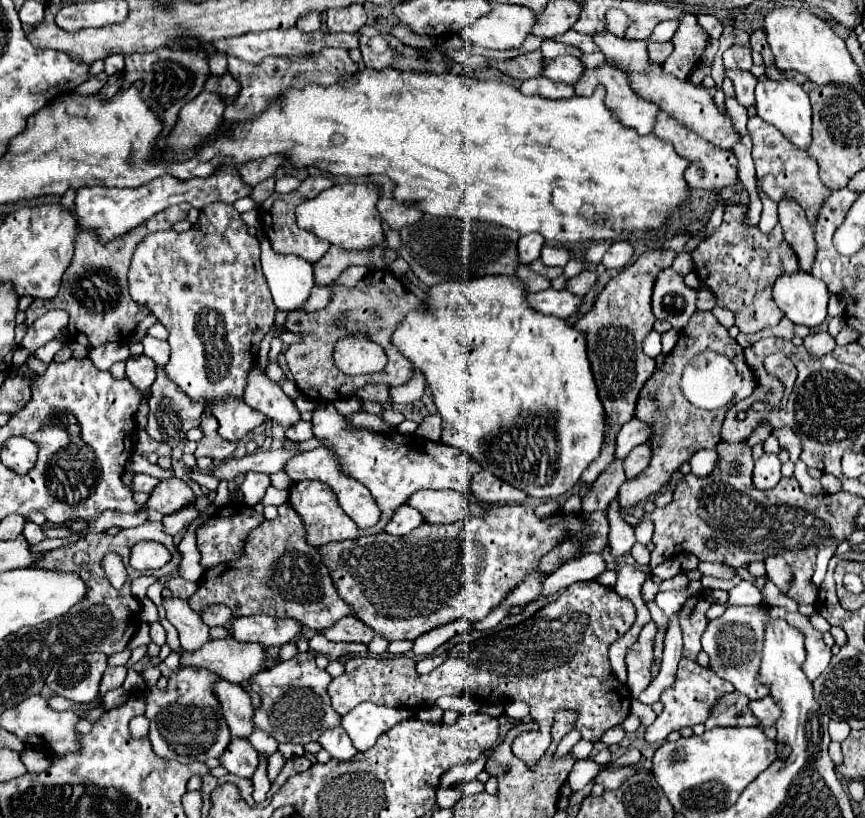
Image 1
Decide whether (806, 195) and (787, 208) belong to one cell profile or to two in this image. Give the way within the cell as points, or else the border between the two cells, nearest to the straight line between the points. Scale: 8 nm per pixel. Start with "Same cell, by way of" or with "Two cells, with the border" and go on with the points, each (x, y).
Two cells, with the border (777, 203), (782, 198), (796, 199), (805, 210), (808, 222), (814, 227)

